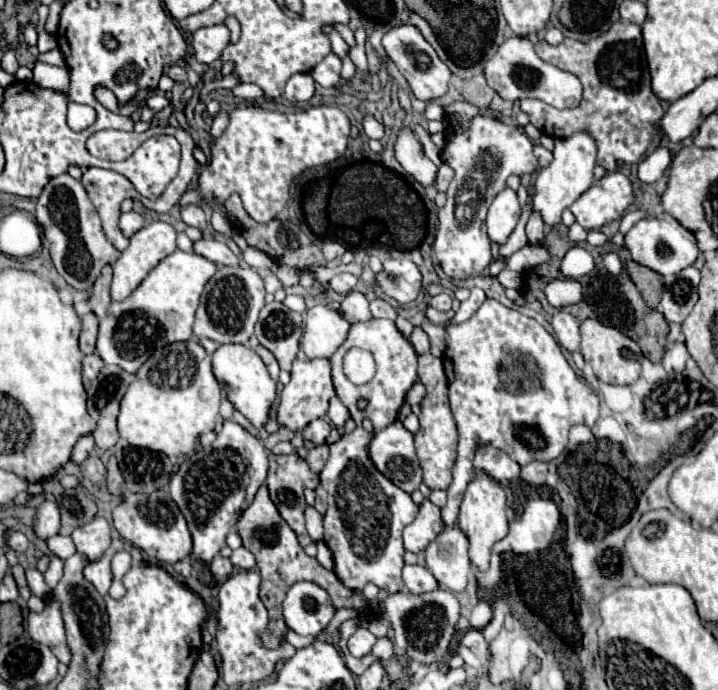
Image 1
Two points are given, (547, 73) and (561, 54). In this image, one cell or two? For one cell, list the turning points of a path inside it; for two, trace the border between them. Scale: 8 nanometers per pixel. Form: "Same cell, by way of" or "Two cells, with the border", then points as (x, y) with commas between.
Two cells, with the border (582, 94), (580, 78), (577, 78), (577, 76), (571, 74), (566, 69), (549, 64), (549, 62), (539, 58), (534, 49), (534, 42)

